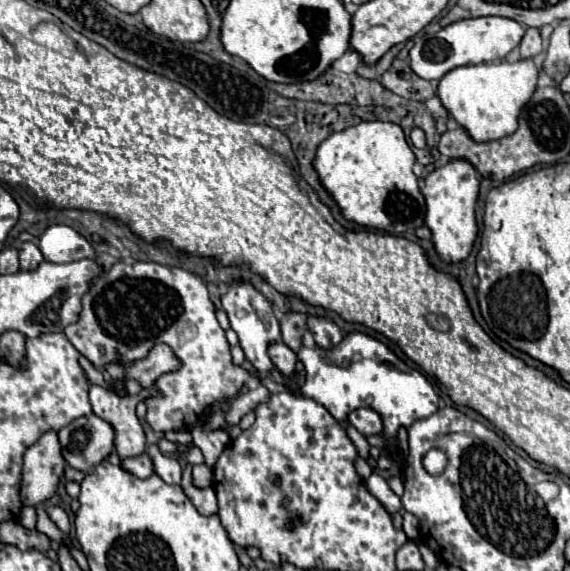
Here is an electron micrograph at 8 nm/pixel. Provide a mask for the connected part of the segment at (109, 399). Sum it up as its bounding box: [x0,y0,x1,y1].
[89,386,155,458]

